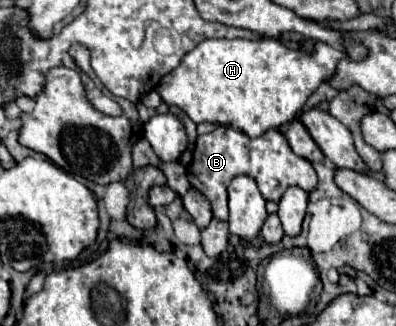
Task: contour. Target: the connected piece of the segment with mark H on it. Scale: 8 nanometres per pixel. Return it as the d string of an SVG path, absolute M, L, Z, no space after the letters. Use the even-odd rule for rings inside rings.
M294 32L282 34L280 38L260 38L260 40L214 38L214 40L200 42L192 52L188 52L180 62L180 66L162 78L156 90L166 104L178 106L196 124L216 122L216 124L240 130L250 138L256 138L270 128L278 128L294 120L294 116L306 104L310 94L316 92L324 80L334 76L336 66L342 58L346 58L344 50L338 50L324 42L316 42L312 54L308 54L304 50L304 36L298 36ZM286 42L296 42L298 48L288 48Z

